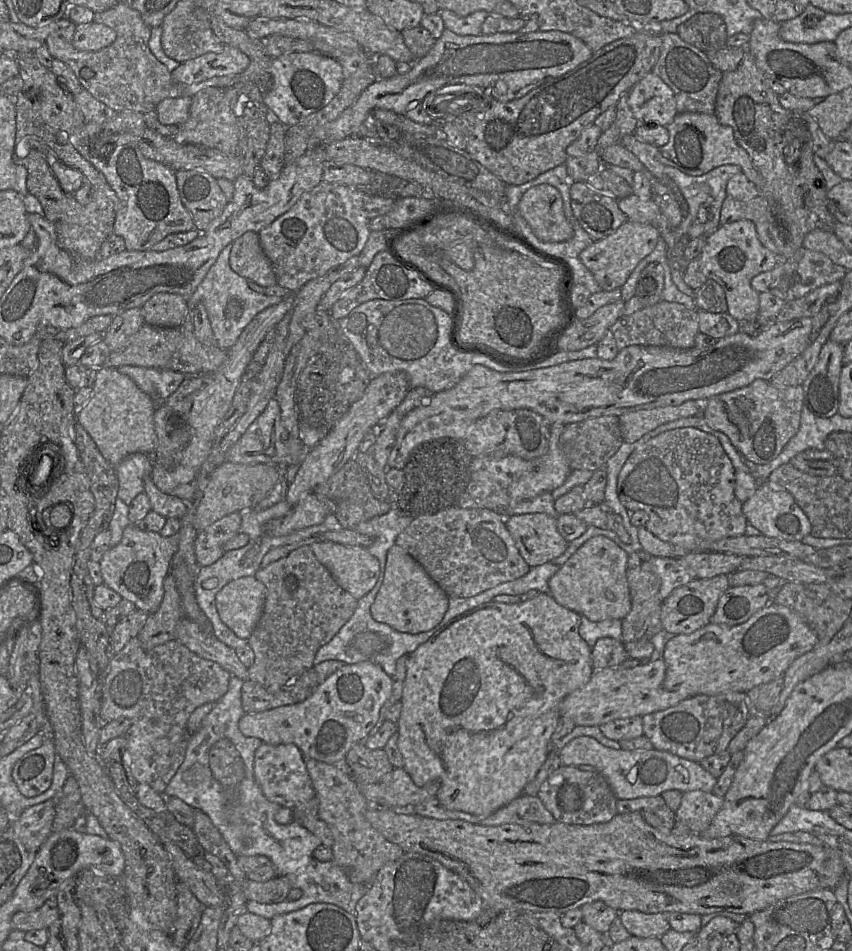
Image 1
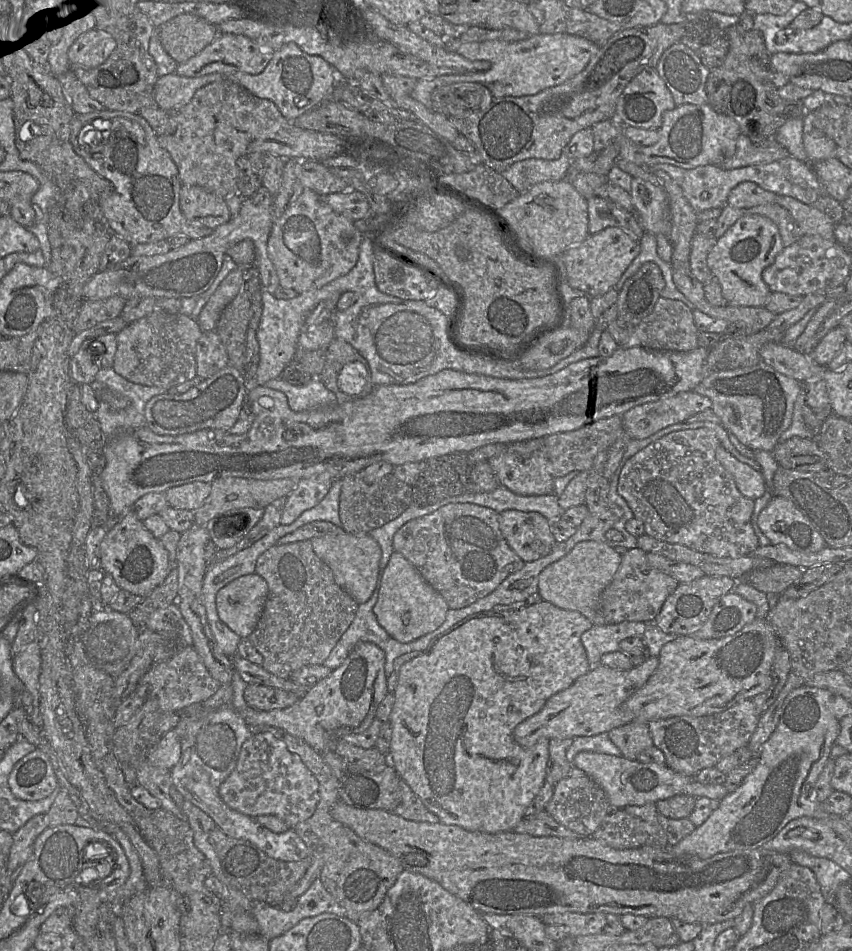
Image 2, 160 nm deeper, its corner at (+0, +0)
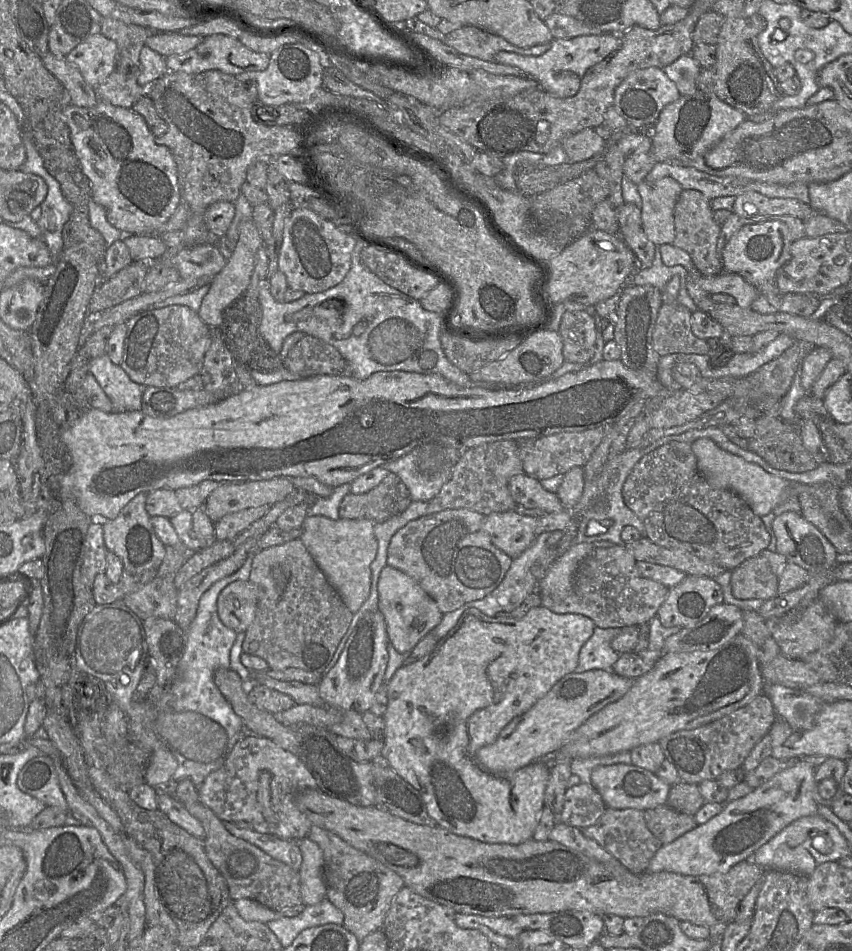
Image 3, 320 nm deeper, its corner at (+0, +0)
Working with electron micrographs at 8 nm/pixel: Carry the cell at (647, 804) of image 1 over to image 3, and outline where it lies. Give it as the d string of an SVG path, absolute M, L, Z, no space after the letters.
M606 808L595 825L581 829L581 831L587 838L596 841L604 850L634 874L645 872L650 860L662 847L662 843L648 829L644 811L636 809Z

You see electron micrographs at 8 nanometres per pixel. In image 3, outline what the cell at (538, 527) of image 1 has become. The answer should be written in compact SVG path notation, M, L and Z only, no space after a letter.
M509 510L486 515L483 529L494 546L514 559L535 541L537 524L537 517Z

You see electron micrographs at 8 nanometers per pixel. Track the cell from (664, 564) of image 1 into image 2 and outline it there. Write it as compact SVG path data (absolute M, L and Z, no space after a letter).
M639 548L629 549L622 554L618 570L600 596L599 611L605 624L624 621L654 623L665 600L679 585L673 577L650 567L646 554Z

